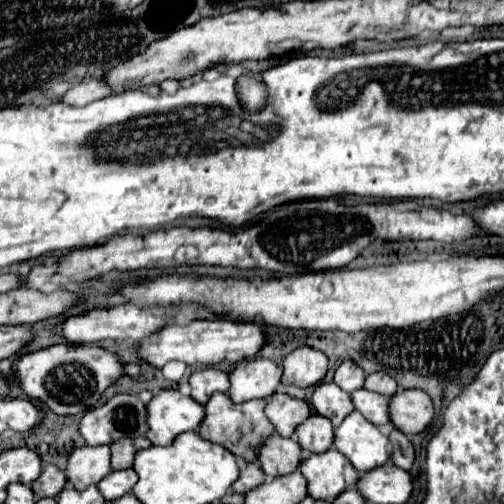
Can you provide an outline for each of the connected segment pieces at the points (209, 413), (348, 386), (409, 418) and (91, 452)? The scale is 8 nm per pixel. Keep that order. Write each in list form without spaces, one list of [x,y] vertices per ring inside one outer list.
[[[214,393],[210,397],[210,401],[206,403],[206,415],[200,423],[198,433],[202,435],[202,439],[214,441],[226,449],[230,449],[238,459],[242,461],[252,461],[256,457],[256,447],[274,433],[274,427],[270,425],[270,421],[264,415],[264,405],[266,399],[250,399],[246,403],[232,403],[228,399],[226,393]]]
[[[342,361],[334,371],[334,383],[346,393],[362,389],[364,377],[366,377],[366,373],[352,361]]]
[[[402,389],[390,397],[390,421],[404,435],[422,433],[432,421],[434,407],[430,397],[420,389]]]
[[[78,447],[68,455],[66,479],[76,489],[86,489],[98,483],[110,473],[110,449],[108,447]]]

